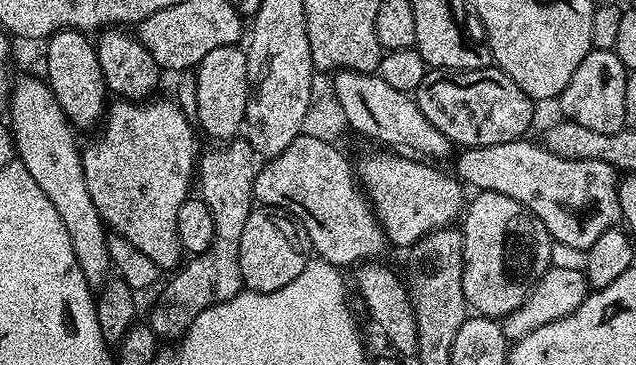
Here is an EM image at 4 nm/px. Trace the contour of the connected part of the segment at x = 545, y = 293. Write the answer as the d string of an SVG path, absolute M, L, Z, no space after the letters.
M553 242L551 245L551 267L534 286L533 292L521 307L513 311L501 322L502 332L509 342L514 342L531 334L539 326L547 325L565 314L572 313L589 295L587 278L582 272L586 253L579 248L565 246L564 243Z

